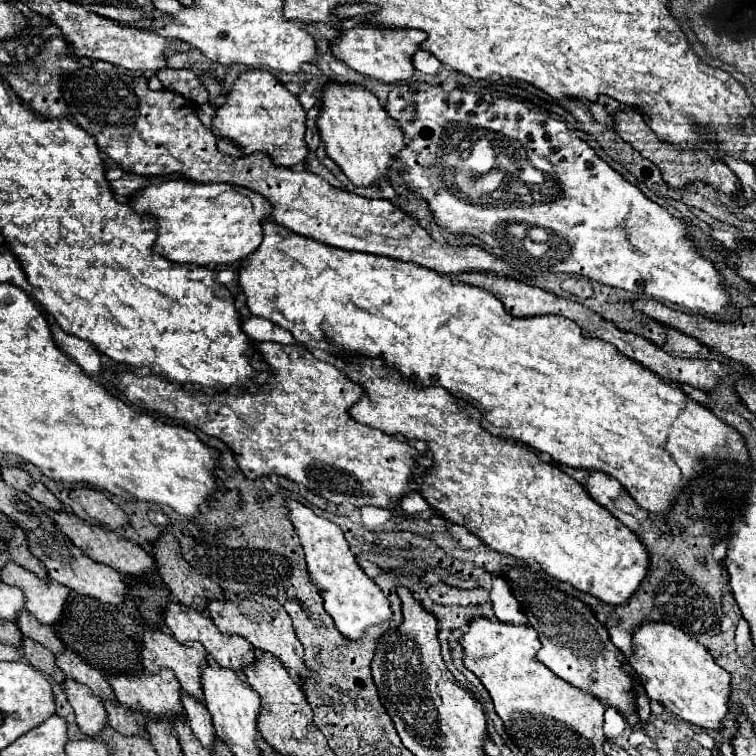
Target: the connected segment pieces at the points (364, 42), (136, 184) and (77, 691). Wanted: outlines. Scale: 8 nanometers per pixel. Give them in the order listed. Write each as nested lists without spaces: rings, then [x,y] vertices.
[[[360,25],[356,29],[342,31],[340,41],[336,45],[332,45],[332,53],[336,55],[336,59],[344,61],[348,67],[352,67],[354,71],[358,71],[362,75],[368,75],[368,77],[384,81],[384,83],[400,83],[414,75],[412,57],[420,49],[422,41],[426,41],[426,33],[422,33],[418,29],[386,31],[386,29],[378,29],[378,27]]]
[[[126,173],[122,179],[114,181],[112,183],[112,189],[116,195],[122,195],[122,197],[134,197],[140,189],[144,189],[146,185],[152,183],[152,179],[156,177],[142,177],[142,175],[132,175],[132,173]]]
[[[66,679],[66,695],[76,713],[76,723],[80,731],[88,737],[98,737],[106,727],[106,709],[100,697],[96,697],[88,687]]]

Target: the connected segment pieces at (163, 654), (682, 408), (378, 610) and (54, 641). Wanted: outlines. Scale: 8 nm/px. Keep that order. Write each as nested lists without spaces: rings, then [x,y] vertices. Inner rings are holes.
[[[164,631],[142,633],[144,649],[142,663],[150,673],[160,669],[172,669],[178,677],[182,689],[194,699],[202,701],[202,665],[208,665],[208,653],[200,643],[178,643],[172,635]]]
[[[264,221],[264,241],[258,247],[258,251],[254,251],[254,255],[250,255],[242,267],[240,267],[240,285],[246,293],[246,305],[250,309],[252,315],[264,317],[280,327],[284,327],[286,331],[290,331],[296,341],[300,345],[304,345],[306,349],[320,349],[328,355],[344,355],[344,353],[358,353],[364,357],[380,357],[382,361],[386,361],[386,365],[394,367],[400,371],[402,377],[412,379],[414,383],[420,385],[440,385],[444,389],[448,389],[454,397],[476,405],[484,419],[482,425],[486,425],[486,429],[490,429],[492,435],[498,437],[508,437],[508,439],[516,439],[522,443],[528,443],[530,447],[548,453],[556,463],[568,465],[572,469],[584,469],[584,471],[602,471],[612,475],[616,481],[622,483],[622,487],[632,495],[632,499],[646,511],[652,513],[670,513],[678,495],[684,493],[684,487],[702,477],[710,467],[730,461],[736,465],[746,467],[748,461],[748,449],[744,445],[742,435],[730,427],[728,423],[724,423],[722,419],[718,419],[710,409],[706,409],[704,405],[692,401],[680,387],[674,387],[672,383],[666,383],[664,379],[660,379],[656,373],[650,373],[648,369],[642,369],[642,365],[638,365],[636,361],[630,361],[630,357],[622,357],[622,353],[618,353],[614,349],[614,345],[604,343],[600,339],[592,339],[592,337],[582,337],[582,329],[578,329],[578,325],[574,325],[574,321],[558,317],[558,315],[540,315],[540,317],[528,317],[528,319],[518,319],[506,313],[504,305],[486,289],[480,287],[472,287],[472,285],[456,285],[452,283],[446,275],[440,275],[436,271],[418,267],[414,263],[402,263],[398,259],[386,259],[382,255],[368,255],[368,253],[358,253],[358,251],[344,251],[338,247],[330,247],[326,243],[302,237],[274,221]]]
[[[286,499],[286,503],[290,507],[290,519],[296,527],[296,533],[300,537],[300,543],[306,553],[310,579],[320,589],[322,599],[324,599],[324,609],[334,619],[336,629],[344,637],[358,641],[358,639],[362,639],[364,629],[368,629],[372,625],[388,623],[392,619],[390,601],[384,597],[382,589],[356,563],[356,557],[350,551],[350,545],[344,539],[342,529],[338,525],[334,525],[332,521],[318,517],[310,507],[306,507],[298,501]]]
[[[24,611],[24,613],[18,617],[16,625],[20,627],[20,631],[22,631],[24,637],[34,639],[36,643],[40,643],[40,645],[44,645],[46,649],[50,649],[54,655],[64,653],[64,645],[62,645],[62,641],[54,635],[54,631],[52,631],[50,627],[42,625],[42,623],[38,623],[34,617],[30,617],[30,613]]]

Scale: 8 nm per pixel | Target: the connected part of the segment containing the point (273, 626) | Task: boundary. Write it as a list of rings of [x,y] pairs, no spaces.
[[[242,593],[224,603],[210,601],[208,607],[210,607],[208,611],[210,611],[214,625],[222,633],[240,635],[240,637],[248,639],[258,651],[274,655],[288,671],[292,671],[294,675],[298,675],[302,679],[310,675],[310,669],[304,665],[304,647],[296,639],[296,633],[292,629],[292,619],[276,599],[264,597],[264,595],[254,595],[254,593]]]

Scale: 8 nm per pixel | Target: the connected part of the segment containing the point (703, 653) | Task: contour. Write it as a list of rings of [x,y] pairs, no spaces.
[[[670,623],[642,625],[632,641],[636,653],[630,657],[630,665],[642,677],[640,683],[650,699],[670,709],[676,717],[702,729],[720,731],[724,727],[732,695],[730,673],[714,663],[704,645]]]

